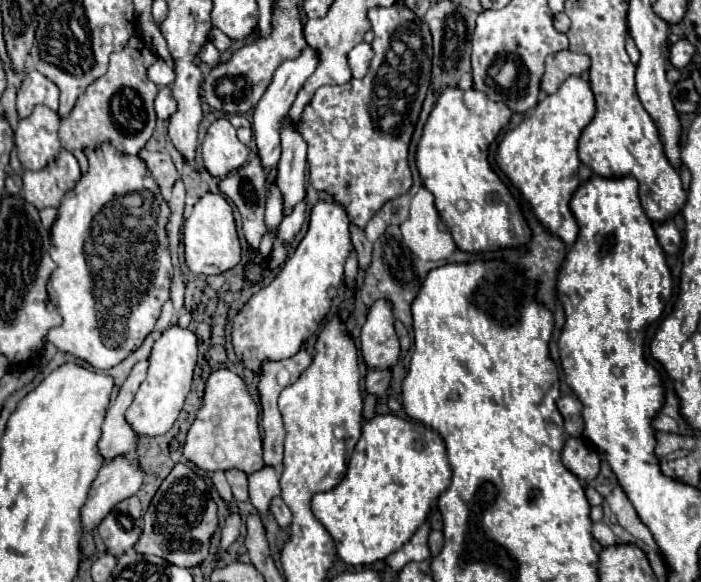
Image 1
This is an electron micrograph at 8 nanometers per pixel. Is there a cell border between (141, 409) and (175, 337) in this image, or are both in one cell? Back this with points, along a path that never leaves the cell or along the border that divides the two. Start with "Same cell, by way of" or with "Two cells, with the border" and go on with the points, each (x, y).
Same cell, by way of (166, 390)

